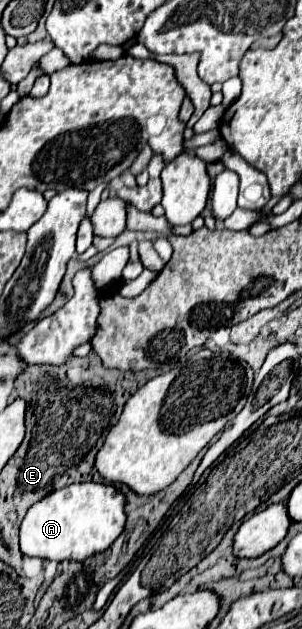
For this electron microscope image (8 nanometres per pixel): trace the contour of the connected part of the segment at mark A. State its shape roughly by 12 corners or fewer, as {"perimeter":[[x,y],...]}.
{"perimeter":[[72,483],[20,525],[26,557],[84,561],[124,531],[126,495]]}

